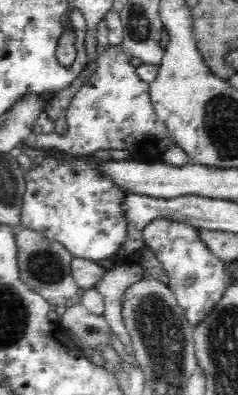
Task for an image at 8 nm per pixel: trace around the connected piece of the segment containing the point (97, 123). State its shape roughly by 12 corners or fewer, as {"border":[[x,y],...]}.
{"border":[[106,46],[73,96],[68,132],[26,146],[74,156],[128,150],[160,162],[177,144],[130,56]]}

